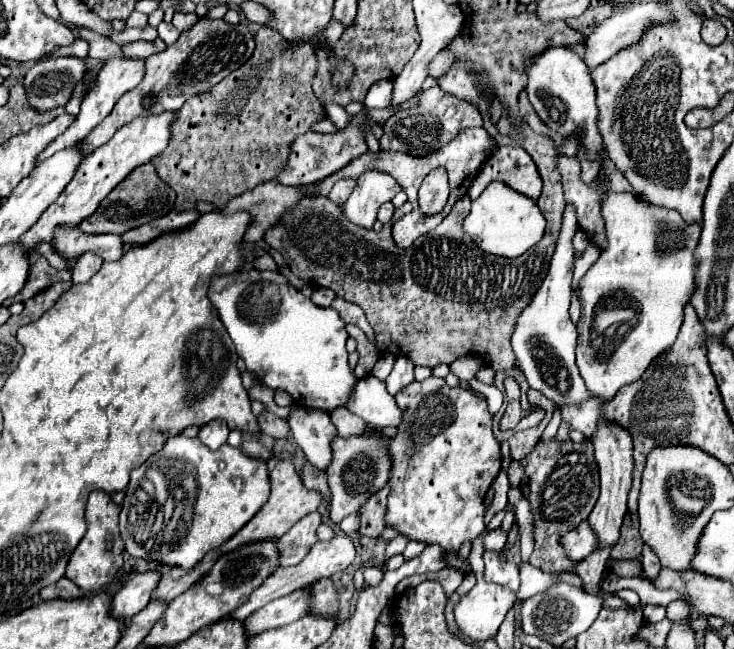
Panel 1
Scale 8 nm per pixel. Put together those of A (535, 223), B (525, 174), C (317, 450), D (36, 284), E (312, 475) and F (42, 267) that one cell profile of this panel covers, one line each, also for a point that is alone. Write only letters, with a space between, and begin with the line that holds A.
A
B
C
D F
E

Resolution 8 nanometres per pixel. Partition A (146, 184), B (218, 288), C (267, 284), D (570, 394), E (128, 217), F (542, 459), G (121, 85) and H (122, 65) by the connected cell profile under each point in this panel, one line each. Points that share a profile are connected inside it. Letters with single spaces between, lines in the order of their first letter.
A E
B C
D
F
G H

